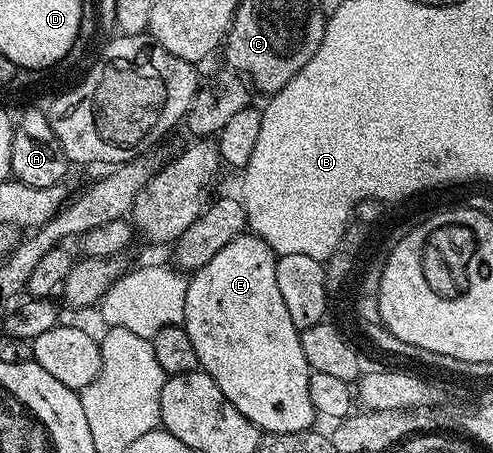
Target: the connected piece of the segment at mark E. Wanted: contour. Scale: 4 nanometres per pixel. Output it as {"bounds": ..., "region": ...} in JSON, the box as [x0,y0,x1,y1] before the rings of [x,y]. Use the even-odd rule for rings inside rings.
{"bounds":[182,231,318,434],"region":[[[248,231],[241,233],[230,243],[226,243],[226,247],[222,247],[222,251],[218,251],[218,255],[214,255],[214,259],[210,259],[210,263],[206,263],[206,267],[195,270],[188,277],[186,307],[182,324],[186,335],[190,335],[190,343],[194,343],[194,351],[200,360],[200,369],[211,375],[214,383],[218,383],[222,395],[226,395],[226,399],[230,399],[230,403],[234,403],[234,407],[238,407],[238,411],[242,411],[242,415],[246,415],[246,419],[250,419],[250,423],[257,425],[265,434],[302,433],[315,426],[312,424],[318,421],[318,414],[310,403],[310,379],[308,378],[310,370],[306,363],[306,355],[302,355],[301,330],[297,329],[294,319],[290,319],[290,315],[286,312],[286,303],[282,303],[282,294],[278,292],[277,256],[278,254],[261,237]]]}

